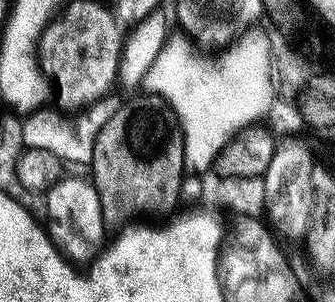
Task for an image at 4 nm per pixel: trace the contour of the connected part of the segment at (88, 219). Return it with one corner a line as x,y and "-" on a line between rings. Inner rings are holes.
62,176
43,197
43,213
49,216
47,232
54,245
70,262
92,262
101,252
107,230
100,213
99,195
91,180
81,177

